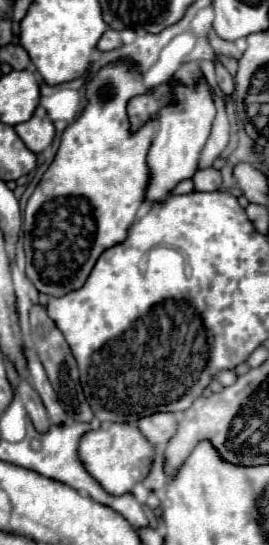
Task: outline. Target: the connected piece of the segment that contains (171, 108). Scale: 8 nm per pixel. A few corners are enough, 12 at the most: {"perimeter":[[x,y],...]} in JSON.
{"perimeter":[[204,79],[160,111],[144,199],[198,171],[216,107]]}

